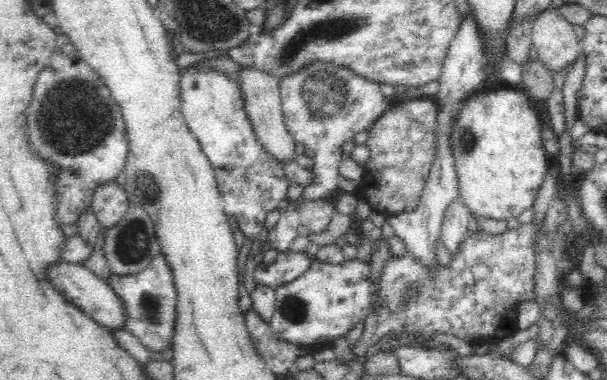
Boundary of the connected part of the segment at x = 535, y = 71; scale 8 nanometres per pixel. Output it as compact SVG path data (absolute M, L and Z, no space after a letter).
M529 59L523 65L523 73L521 73L521 83L517 88L520 89L536 101L546 101L554 90L553 70L547 68L541 61L533 61Z

